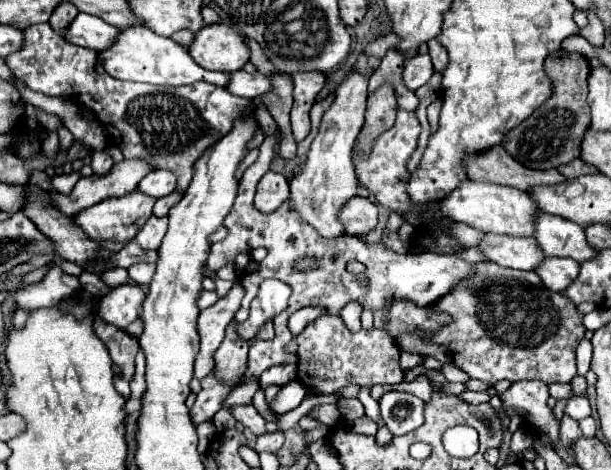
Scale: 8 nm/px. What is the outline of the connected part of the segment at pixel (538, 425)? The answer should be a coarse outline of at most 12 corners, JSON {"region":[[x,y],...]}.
{"region":[[517,381],[501,395],[505,409],[525,409],[531,433],[557,441],[559,421],[541,381]]}

